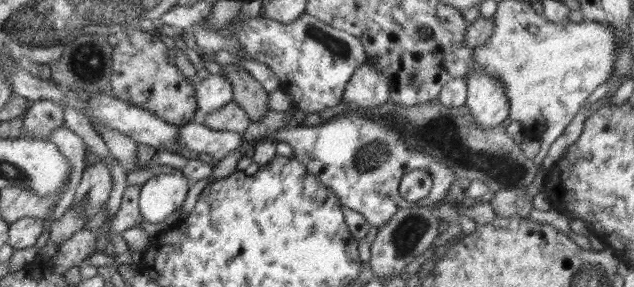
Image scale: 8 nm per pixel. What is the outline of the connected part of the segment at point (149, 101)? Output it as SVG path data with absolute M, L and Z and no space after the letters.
M132 32L120 35L120 42L113 48L112 72L109 92L127 103L132 103L153 116L172 124L176 128L187 124L195 115L197 108L195 84L189 82L170 62L169 49L154 32Z

